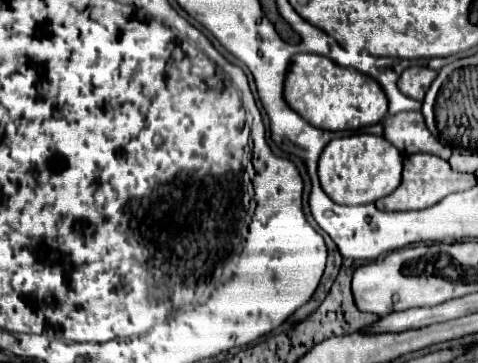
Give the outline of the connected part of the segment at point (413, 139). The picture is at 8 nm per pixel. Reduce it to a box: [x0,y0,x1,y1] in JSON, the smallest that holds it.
[382,111,452,159]

